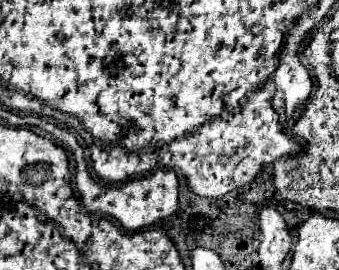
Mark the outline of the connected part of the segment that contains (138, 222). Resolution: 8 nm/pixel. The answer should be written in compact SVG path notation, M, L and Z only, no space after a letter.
M52 123L42 125L42 131L46 135L50 135L52 139L60 141L74 155L76 187L78 187L78 191L82 195L82 203L84 203L86 211L100 213L100 215L110 215L110 217L118 219L124 229L138 231L138 229L148 227L148 225L152 225L152 223L156 223L160 219L170 217L178 209L178 177L176 177L174 171L158 169L158 171L154 171L154 173L150 173L146 177L136 177L136 179L130 179L130 181L126 181L122 185L114 185L114 187L105 186L101 188L101 193L97 196L97 190L96 188L94 190L93 187L97 182L90 176L83 148L76 141L76 137L72 133L68 133L68 131L52 125Z

